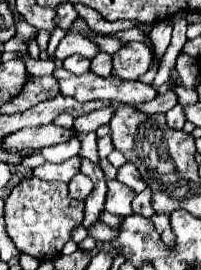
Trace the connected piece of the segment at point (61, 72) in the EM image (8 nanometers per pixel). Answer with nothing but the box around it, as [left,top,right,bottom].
[55,68,157,106]

